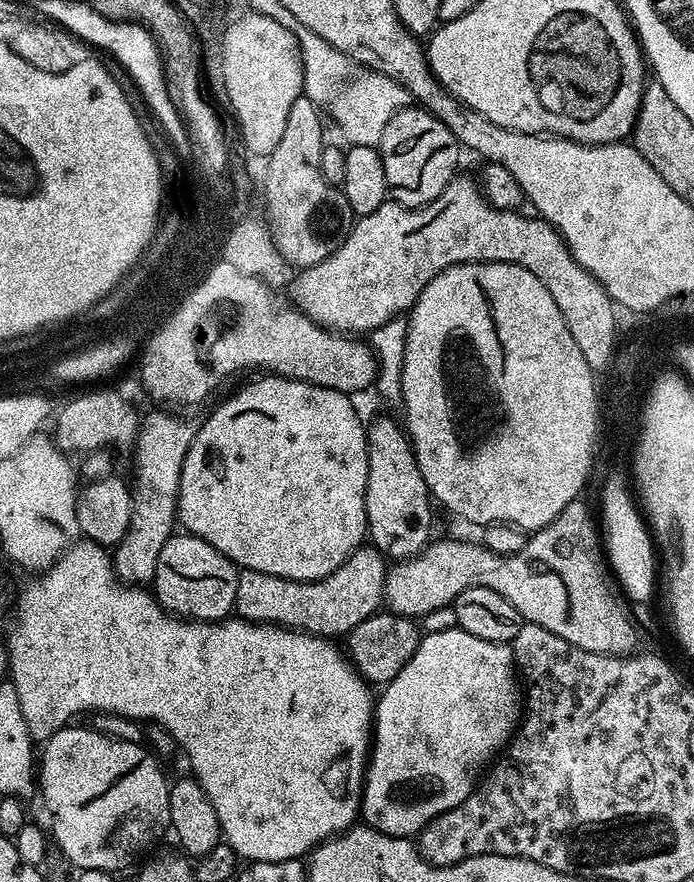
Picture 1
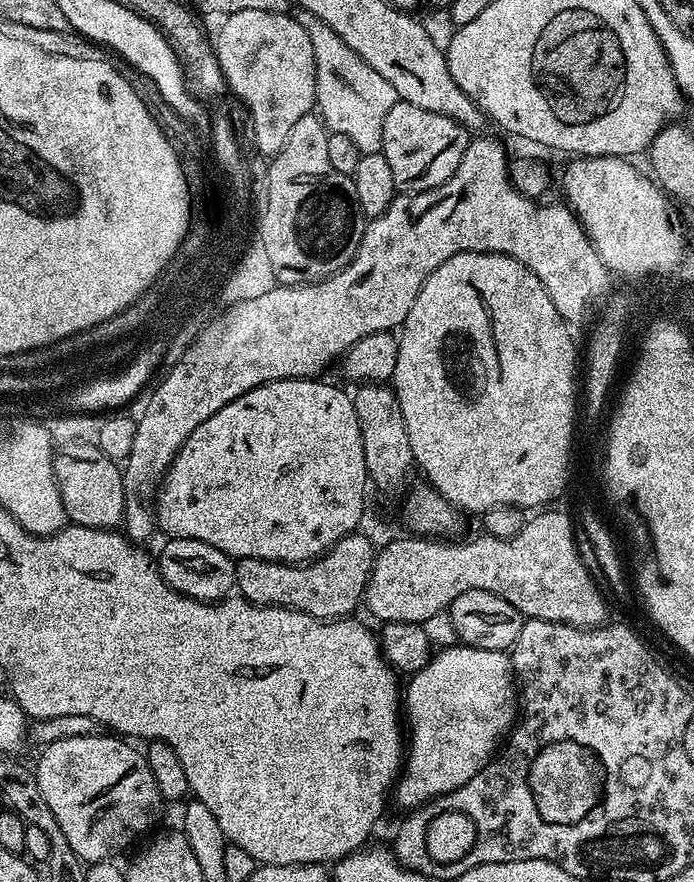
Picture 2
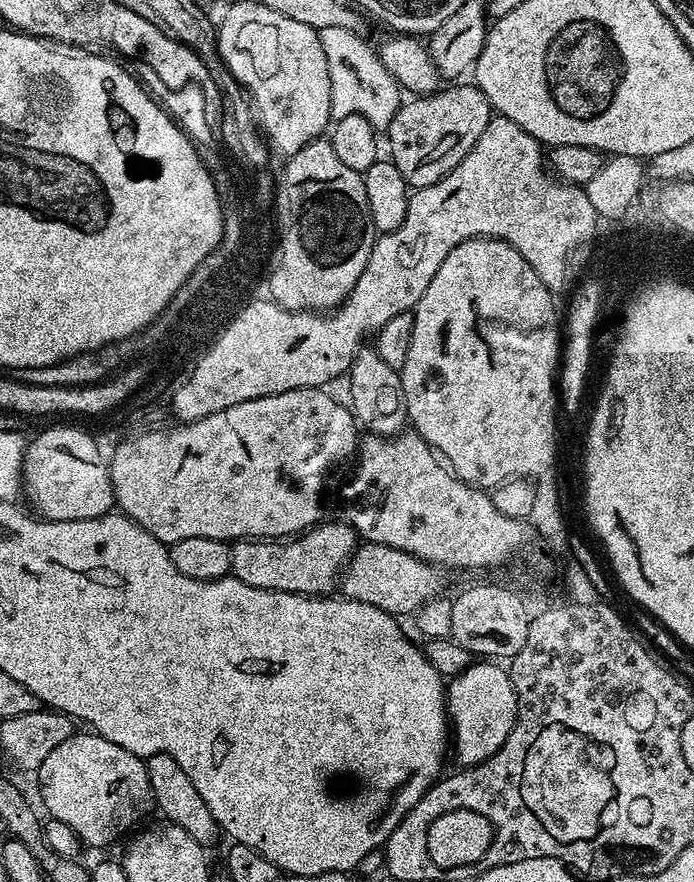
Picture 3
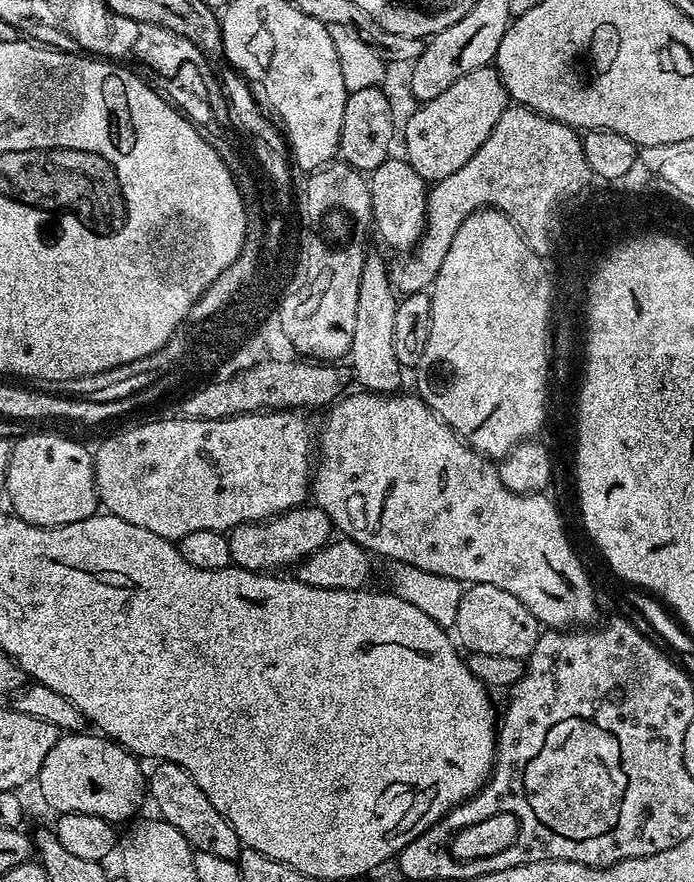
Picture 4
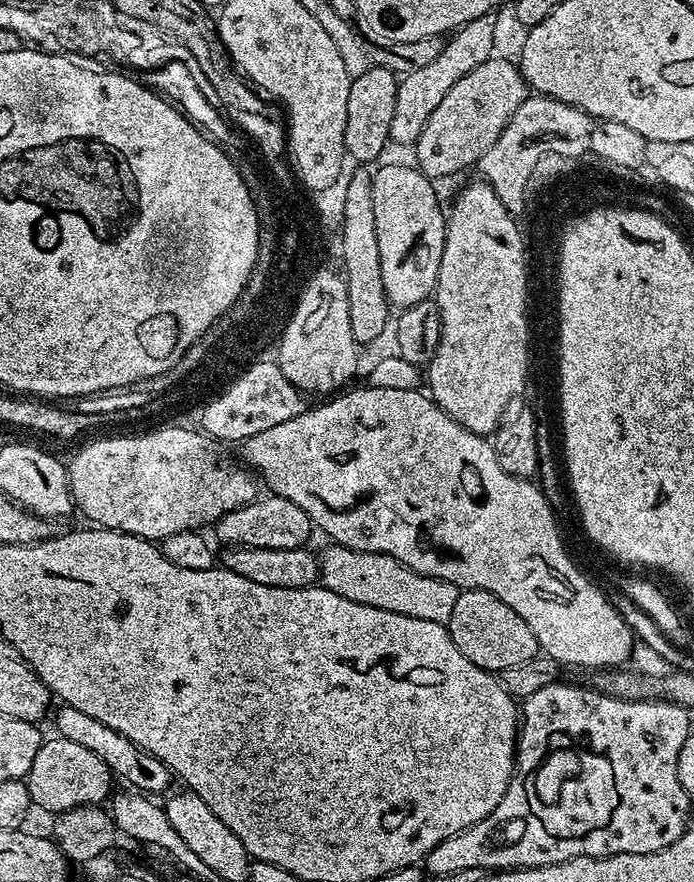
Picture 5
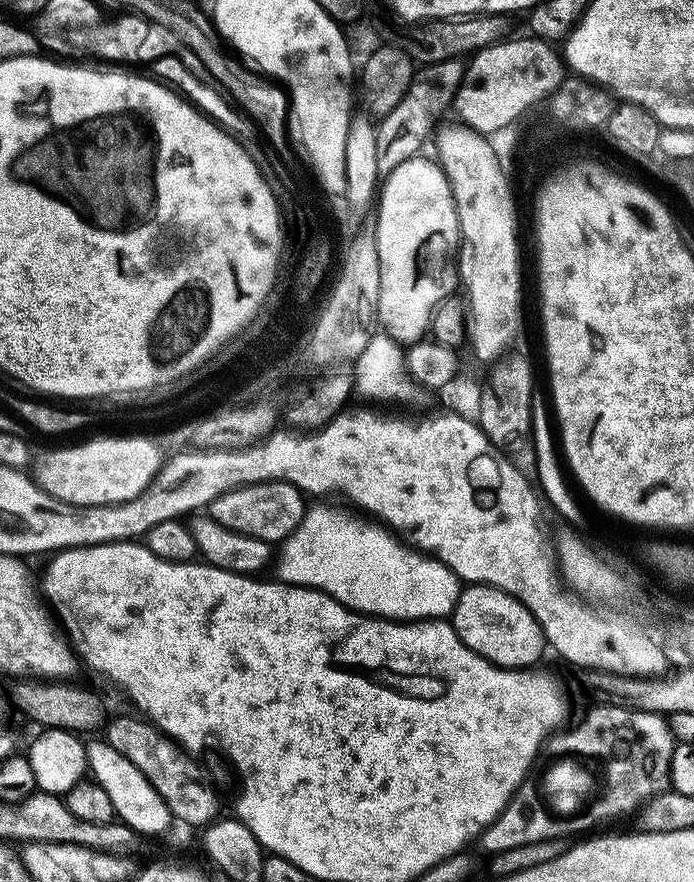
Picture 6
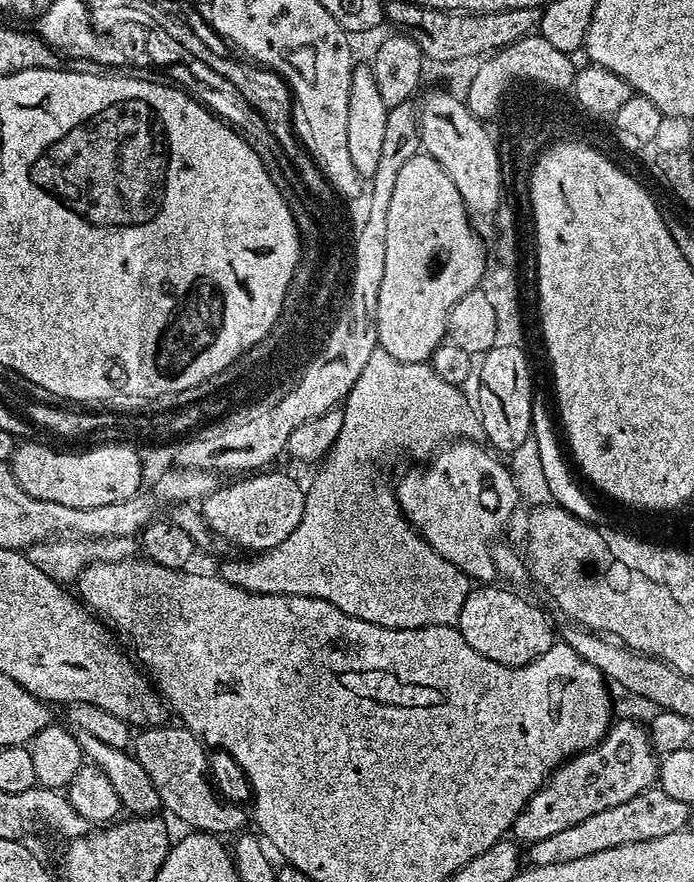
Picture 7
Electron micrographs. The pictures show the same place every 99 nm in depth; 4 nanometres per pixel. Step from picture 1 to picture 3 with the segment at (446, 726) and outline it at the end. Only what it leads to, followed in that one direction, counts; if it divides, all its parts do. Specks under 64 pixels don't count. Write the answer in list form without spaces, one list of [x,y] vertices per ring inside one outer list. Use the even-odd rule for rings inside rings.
[[[474,662],[464,672],[458,673],[458,675],[451,677],[446,684],[446,707],[448,710],[448,718],[450,721],[450,740],[454,745],[454,756],[456,752],[457,765],[460,766],[475,766],[481,764],[484,760],[488,760],[496,751],[502,746],[502,742],[506,742],[506,738],[510,734],[510,730],[516,724],[516,715],[518,714],[518,702],[516,701],[516,691],[512,685],[512,677],[507,667],[499,668],[499,663],[496,662]]]

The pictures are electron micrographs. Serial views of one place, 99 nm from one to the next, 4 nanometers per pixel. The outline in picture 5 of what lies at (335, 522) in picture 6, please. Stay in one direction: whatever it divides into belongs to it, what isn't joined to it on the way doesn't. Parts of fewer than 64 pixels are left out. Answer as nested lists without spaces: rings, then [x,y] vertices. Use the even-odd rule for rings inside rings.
[[[339,542],[331,546],[333,548],[326,549],[324,556],[322,552],[320,560],[320,580],[323,587],[356,602],[416,618],[446,622],[450,614],[454,614],[454,602],[458,602],[461,594],[457,585],[433,576],[424,576],[385,552],[363,552]]]

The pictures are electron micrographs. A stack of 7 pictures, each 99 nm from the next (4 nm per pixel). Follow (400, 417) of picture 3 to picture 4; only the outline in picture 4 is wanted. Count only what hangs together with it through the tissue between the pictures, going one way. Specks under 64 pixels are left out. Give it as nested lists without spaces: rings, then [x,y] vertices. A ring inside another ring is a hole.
[[[365,255],[358,282],[358,314],[354,314],[354,338],[346,357],[355,383],[363,391],[377,394],[396,394],[401,391],[402,369],[394,354],[394,314],[398,294],[388,278],[388,269],[382,257]]]

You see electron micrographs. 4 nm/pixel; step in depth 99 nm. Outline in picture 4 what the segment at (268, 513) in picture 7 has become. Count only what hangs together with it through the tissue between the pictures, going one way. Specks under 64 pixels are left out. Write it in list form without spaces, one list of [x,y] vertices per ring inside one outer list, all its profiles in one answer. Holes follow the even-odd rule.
[[[315,506],[291,508],[280,516],[270,516],[266,520],[253,520],[251,524],[239,524],[238,527],[227,533],[232,564],[237,568],[245,568],[248,572],[259,572],[261,574],[267,573],[269,570],[284,570],[280,568],[286,567],[287,564],[289,566],[299,564],[301,560],[317,552],[322,545],[329,543],[333,536],[334,529],[330,518],[323,510]]]

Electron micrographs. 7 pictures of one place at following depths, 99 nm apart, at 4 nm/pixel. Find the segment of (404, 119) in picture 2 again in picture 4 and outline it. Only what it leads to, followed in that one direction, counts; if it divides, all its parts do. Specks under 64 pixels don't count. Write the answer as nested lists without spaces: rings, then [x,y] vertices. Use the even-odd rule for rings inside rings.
[[[495,67],[479,68],[470,70],[470,74],[462,74],[454,86],[449,86],[443,94],[438,94],[438,98],[430,98],[423,101],[412,112],[412,117],[404,124],[404,152],[403,159],[407,160],[410,167],[414,169],[425,182],[435,182],[454,174],[458,166],[466,166],[470,158],[486,142],[488,132],[494,130],[498,118],[510,107],[510,97],[500,80]]]

